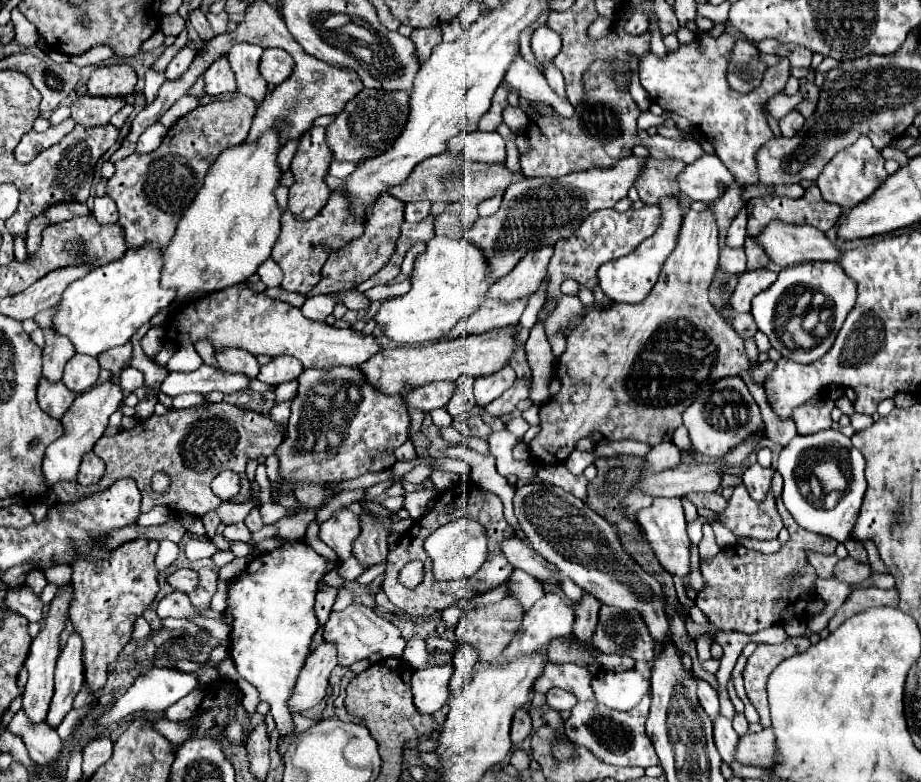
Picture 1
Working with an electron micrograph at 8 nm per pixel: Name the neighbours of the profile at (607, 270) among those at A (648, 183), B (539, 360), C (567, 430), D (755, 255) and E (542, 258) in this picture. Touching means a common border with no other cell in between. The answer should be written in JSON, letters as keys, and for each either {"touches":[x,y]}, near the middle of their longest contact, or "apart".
{"A":{"touches":[668,195]},"B":"apart","C":{"touches":[660,269]},"D":"apart","E":"apart"}

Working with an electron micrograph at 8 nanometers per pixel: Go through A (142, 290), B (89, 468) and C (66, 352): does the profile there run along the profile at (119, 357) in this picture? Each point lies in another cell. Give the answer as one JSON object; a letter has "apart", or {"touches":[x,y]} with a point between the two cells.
{"A":{"touches":[113,348]},"B":"apart","C":"apart"}

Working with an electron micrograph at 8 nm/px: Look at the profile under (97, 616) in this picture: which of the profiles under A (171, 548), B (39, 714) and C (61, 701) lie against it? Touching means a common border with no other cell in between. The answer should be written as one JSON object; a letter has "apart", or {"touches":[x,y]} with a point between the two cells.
{"A":{"touches":[155,557]},"B":{"touches":[69,602]},"C":{"touches":[82,653]}}

